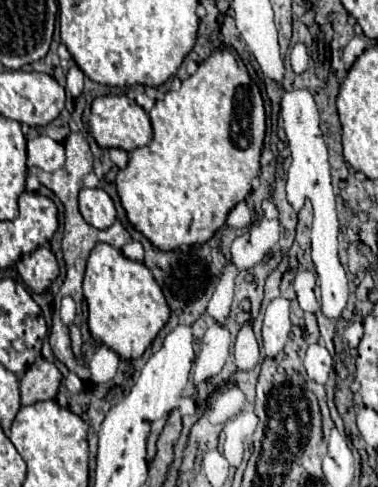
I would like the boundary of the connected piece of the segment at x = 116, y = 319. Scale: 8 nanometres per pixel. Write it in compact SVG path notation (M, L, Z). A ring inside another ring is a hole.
M96 244L92 248L82 290L88 304L88 326L92 336L118 352L124 360L140 358L168 322L170 308L152 272L142 262L126 258L110 244Z

